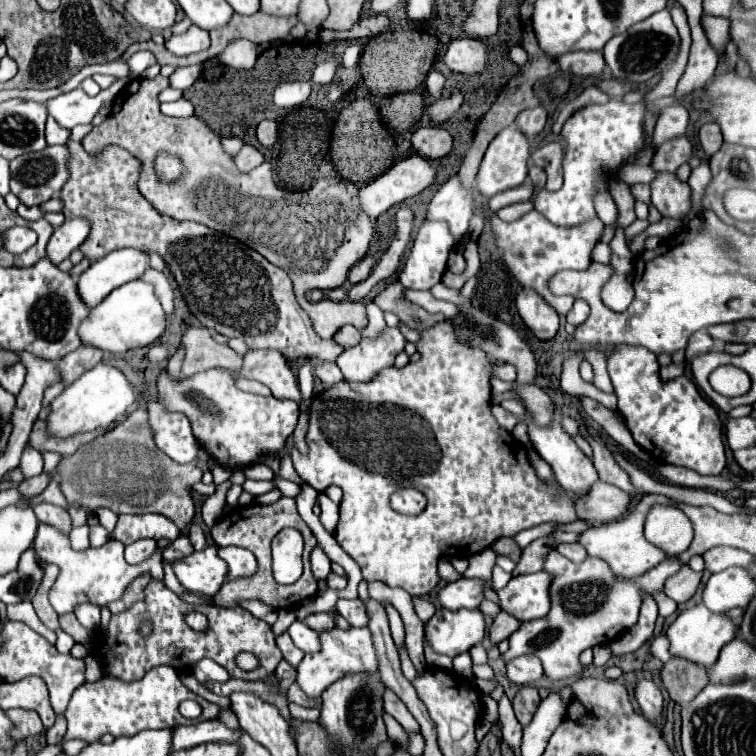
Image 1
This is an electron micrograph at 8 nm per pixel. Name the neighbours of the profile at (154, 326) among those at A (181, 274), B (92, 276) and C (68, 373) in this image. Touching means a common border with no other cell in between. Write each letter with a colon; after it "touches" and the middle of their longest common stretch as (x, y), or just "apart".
A: apart
B: touches (114, 289)
C: touches (96, 347)

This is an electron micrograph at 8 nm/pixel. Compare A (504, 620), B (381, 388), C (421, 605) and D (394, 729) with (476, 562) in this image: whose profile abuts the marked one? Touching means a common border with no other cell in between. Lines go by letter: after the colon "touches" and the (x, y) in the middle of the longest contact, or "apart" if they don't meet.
A: apart
B: touches (479, 551)
C: apart
D: apart

